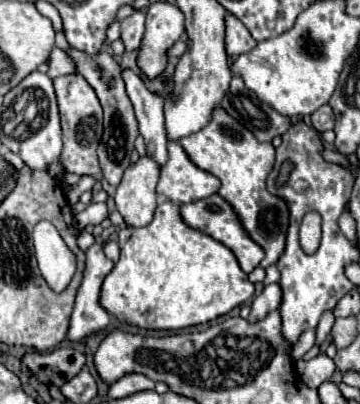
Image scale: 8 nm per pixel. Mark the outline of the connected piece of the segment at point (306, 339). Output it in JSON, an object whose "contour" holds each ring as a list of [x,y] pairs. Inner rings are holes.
{"contour":[[[305,330],[305,332],[301,334],[299,342],[297,342],[297,344],[291,348],[291,352],[289,352],[291,362],[297,362],[295,358],[301,358],[309,348],[313,348],[313,344],[315,344],[315,330]]]}

